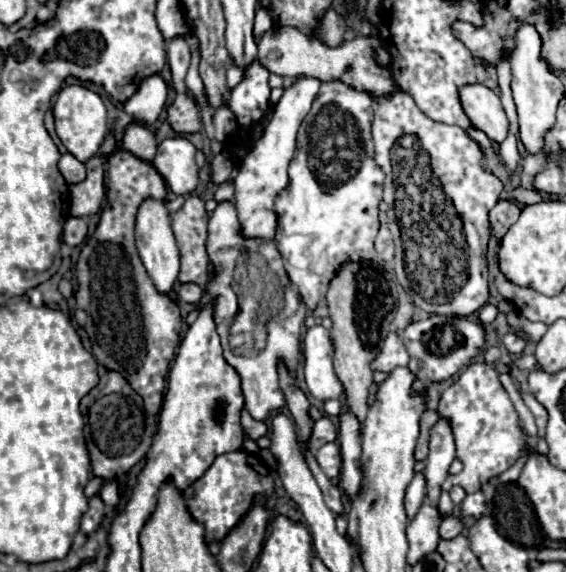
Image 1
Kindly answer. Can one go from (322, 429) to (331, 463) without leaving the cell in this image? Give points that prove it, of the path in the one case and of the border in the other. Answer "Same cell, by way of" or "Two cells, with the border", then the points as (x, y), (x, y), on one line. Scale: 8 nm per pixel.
Two cells, with the border (314, 453), (317, 452), (317, 450), (319, 450), (321, 446), (324, 446), (329, 442), (337, 441)

